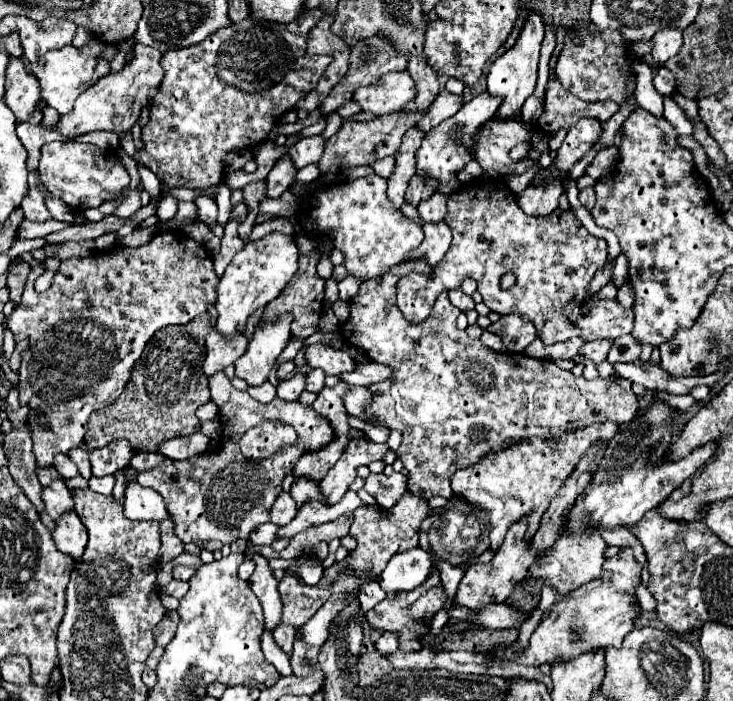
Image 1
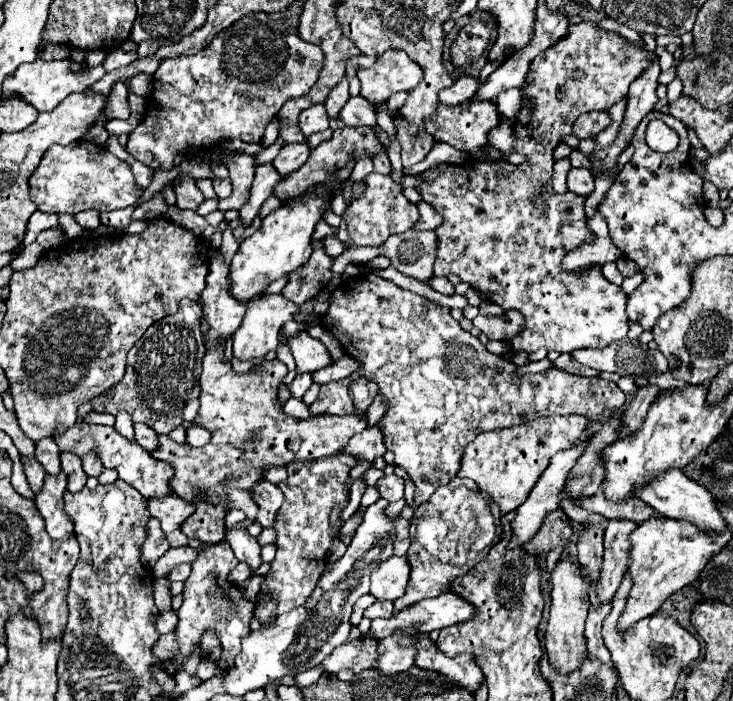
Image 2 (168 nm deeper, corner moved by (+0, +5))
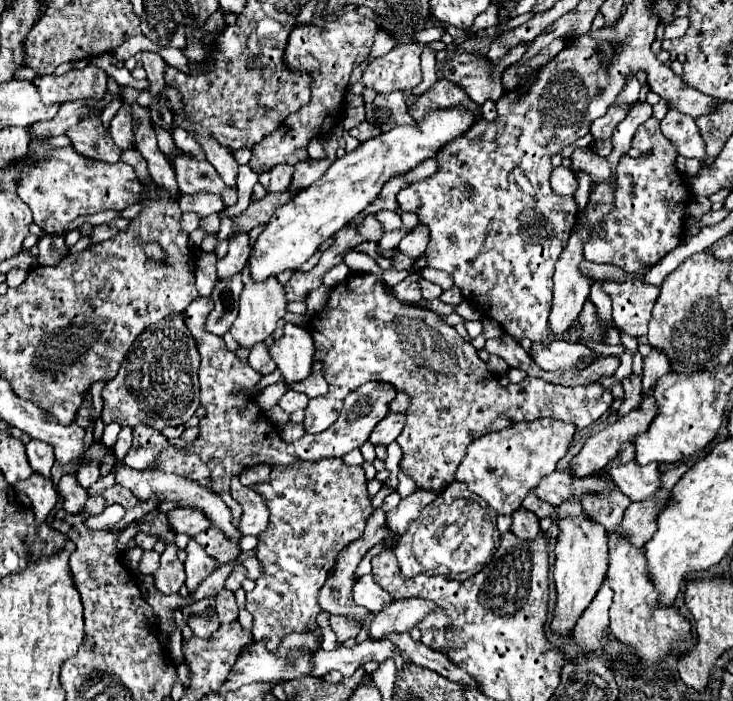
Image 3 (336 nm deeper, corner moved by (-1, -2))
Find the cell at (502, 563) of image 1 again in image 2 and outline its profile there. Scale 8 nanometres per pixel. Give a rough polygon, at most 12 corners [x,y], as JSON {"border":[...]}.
{"border":[[589,440],[553,456],[511,522],[509,548],[537,534],[559,506],[567,476]]}

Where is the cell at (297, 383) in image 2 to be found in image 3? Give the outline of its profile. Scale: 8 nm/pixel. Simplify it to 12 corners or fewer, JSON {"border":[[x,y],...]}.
{"border":[[288,391],[282,395],[278,405],[292,413],[304,409],[308,395],[298,391]]}

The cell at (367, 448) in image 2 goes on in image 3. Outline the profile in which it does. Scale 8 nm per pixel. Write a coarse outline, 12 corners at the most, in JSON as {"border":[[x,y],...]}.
{"border":[[406,415],[384,417],[370,433],[372,445],[390,445],[400,435]]}

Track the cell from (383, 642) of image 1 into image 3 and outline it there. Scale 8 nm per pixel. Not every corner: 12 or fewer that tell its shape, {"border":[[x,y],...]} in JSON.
{"border":[[396,599],[370,625],[372,639],[408,633],[434,603]]}

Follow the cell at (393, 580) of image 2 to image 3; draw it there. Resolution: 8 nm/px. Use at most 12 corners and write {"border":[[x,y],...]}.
{"border":[[370,573],[358,579],[352,597],[376,613],[394,597]]}

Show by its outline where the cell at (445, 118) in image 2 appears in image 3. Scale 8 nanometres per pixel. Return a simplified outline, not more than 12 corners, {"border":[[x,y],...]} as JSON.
{"border":[[436,81],[418,99],[408,97],[408,113],[422,121],[430,111],[464,107],[482,111],[452,81]]}

